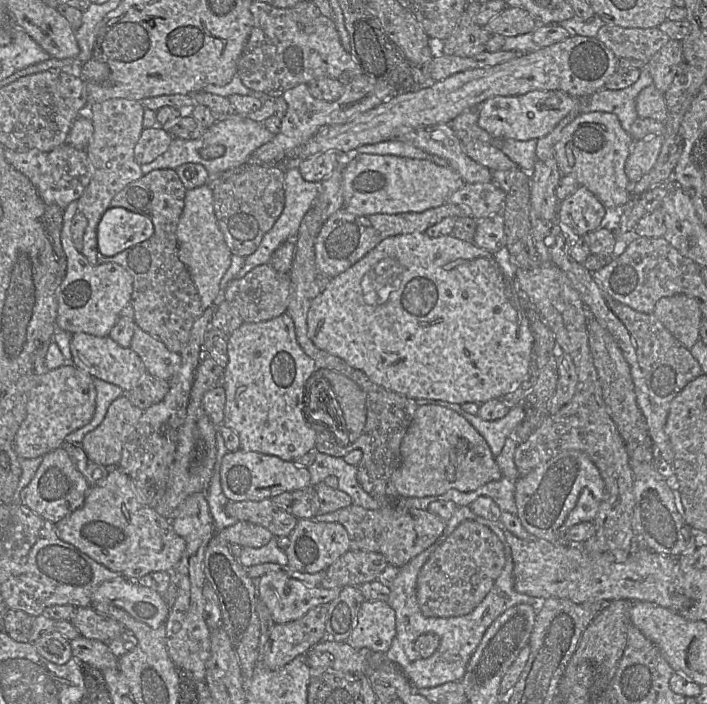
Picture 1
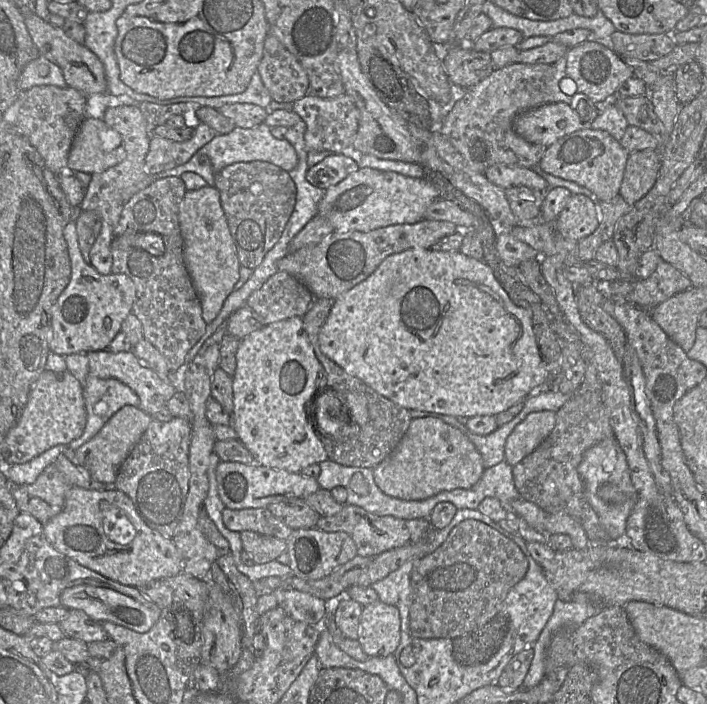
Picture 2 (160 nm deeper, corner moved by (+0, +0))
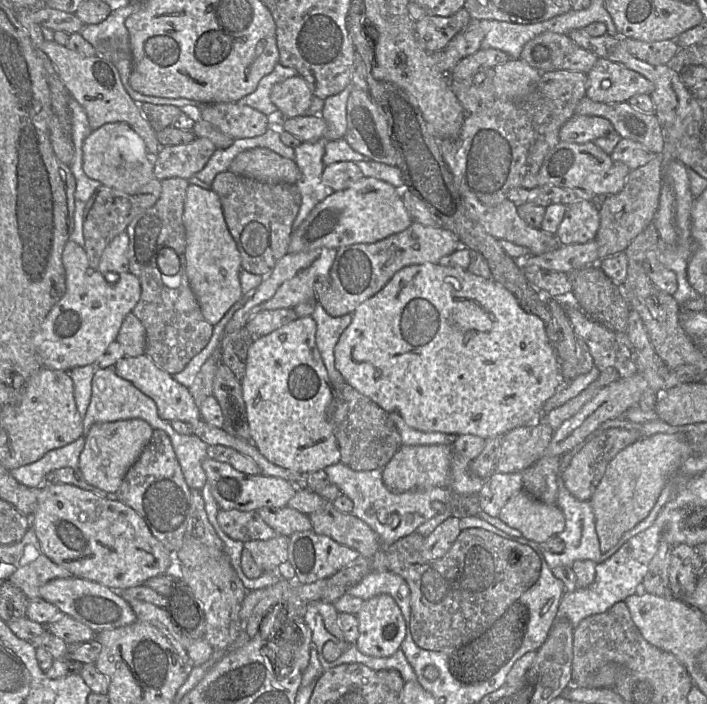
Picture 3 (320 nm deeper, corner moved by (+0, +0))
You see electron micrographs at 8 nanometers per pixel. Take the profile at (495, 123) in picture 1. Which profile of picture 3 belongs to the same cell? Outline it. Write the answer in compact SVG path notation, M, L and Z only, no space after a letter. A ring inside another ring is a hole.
M575 114L561 127L559 139L569 143L586 143L611 132L616 131L608 119Z

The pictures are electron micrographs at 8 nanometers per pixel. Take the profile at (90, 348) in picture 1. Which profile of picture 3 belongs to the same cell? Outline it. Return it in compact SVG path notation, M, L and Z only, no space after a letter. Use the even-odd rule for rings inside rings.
M145 353L135 357L124 356L113 368L119 377L130 381L156 403L158 414L162 419L169 422L180 420L188 424L201 419L199 404L194 401L189 389L176 381L172 375L160 369Z

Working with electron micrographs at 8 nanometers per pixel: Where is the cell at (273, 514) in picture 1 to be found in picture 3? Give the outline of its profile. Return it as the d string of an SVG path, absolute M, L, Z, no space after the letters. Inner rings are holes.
M219 509L217 522L228 537L241 542L268 540L277 536L277 533L261 519L257 511Z

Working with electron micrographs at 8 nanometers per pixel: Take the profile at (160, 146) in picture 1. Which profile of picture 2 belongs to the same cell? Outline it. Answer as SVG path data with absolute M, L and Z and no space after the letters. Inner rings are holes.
M195 122L192 137L184 142L151 136L145 169L150 175L156 175L183 165L216 135L216 131L207 124Z

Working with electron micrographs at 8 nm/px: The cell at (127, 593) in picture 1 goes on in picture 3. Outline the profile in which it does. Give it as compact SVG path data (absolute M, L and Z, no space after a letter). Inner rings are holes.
M83 578L52 579L40 587L39 596L44 601L55 605L62 614L71 616L97 634L103 630L126 626L138 620L130 603L119 592Z

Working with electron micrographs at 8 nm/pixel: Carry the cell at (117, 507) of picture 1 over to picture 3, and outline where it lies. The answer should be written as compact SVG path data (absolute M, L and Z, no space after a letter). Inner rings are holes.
M45 482L41 487L37 507L30 517L30 527L35 531L44 554L67 569L72 577L95 581L112 590L125 590L166 573L171 564L171 553L154 537L133 508L72 484Z

